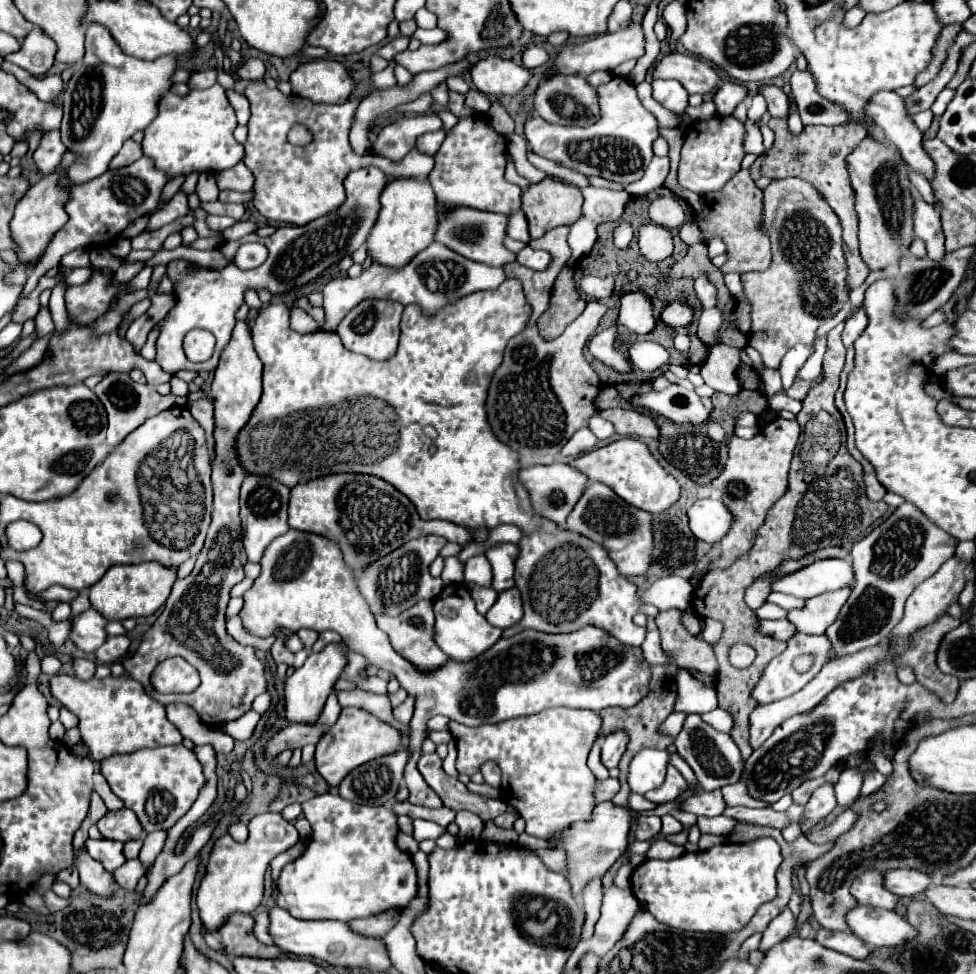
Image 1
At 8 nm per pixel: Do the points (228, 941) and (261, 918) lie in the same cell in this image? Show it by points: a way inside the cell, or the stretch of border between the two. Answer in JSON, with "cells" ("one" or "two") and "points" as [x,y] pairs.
{"cells":"two","points":[[252,915],[255,919],[255,936],[266,945],[273,944]]}

